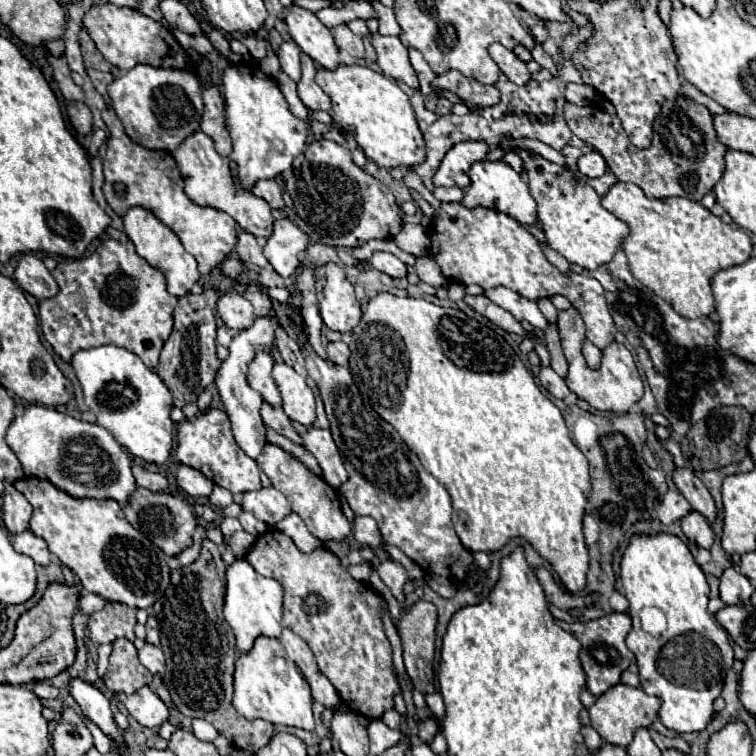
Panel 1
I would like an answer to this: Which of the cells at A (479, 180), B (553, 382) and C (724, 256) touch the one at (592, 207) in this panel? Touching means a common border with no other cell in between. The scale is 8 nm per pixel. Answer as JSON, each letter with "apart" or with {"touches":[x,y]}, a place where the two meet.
{"A":{"touches":[532,197]},"B":"apart","C":{"touches":[618,218]}}

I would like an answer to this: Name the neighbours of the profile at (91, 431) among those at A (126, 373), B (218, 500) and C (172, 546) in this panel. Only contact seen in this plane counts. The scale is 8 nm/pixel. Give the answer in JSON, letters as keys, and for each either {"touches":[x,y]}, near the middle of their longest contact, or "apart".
{"A":{"touches":[113,437]},"B":"apart","C":{"touches":[131,496]}}

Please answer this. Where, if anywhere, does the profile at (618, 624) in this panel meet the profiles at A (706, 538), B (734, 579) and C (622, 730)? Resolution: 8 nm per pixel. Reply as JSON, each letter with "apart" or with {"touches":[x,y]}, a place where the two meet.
{"A":"apart","B":"apart","C":{"touches":[608,689]}}

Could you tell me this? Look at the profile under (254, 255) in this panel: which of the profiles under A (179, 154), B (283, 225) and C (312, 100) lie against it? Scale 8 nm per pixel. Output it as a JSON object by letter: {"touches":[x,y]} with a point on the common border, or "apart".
{"A":{"touches":[251,234]},"B":{"touches":[264,254]},"C":"apart"}

